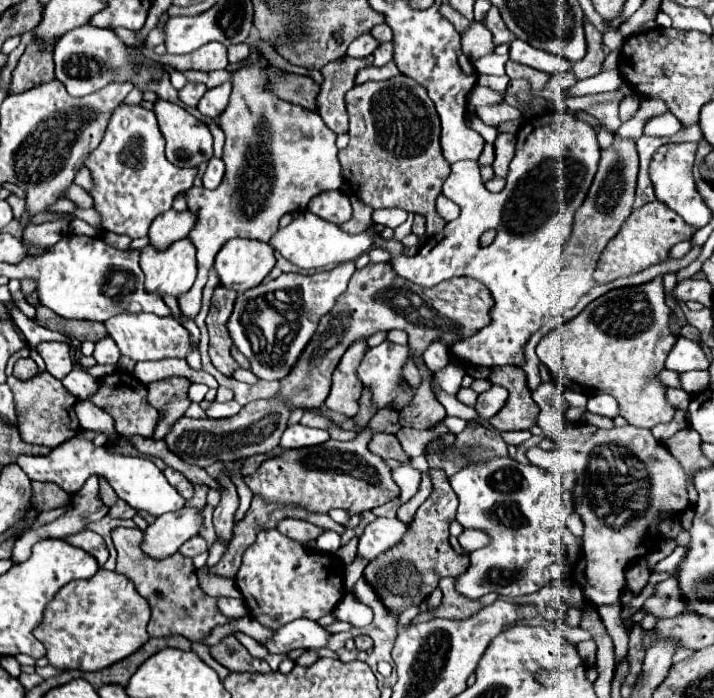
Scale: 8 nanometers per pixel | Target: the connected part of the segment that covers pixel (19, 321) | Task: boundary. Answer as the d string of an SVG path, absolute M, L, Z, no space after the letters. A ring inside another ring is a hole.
M10 310L10 312L12 318L14 318L14 323L20 328L20 330L24 334L24 337L31 346L30 357L32 357L32 359L34 359L34 361L36 362L38 366L38 373L45 371L45 363L37 353L36 346L44 341L60 341L70 343L70 340L66 338L65 335L62 335L57 331L51 331L36 324L33 320L29 319L19 310Z

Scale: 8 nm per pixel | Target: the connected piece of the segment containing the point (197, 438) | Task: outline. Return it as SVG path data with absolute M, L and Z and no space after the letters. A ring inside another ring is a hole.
M368 263L364 269L358 269L350 279L346 293L336 299L336 305L326 313L320 323L314 339L310 339L306 351L298 357L294 371L280 379L280 391L272 399L252 401L234 417L228 419L190 419L182 417L166 435L168 449L184 459L190 465L206 467L214 461L232 463L236 459L246 459L256 453L270 453L278 447L282 431L286 429L290 409L316 409L322 407L326 395L330 393L332 371L336 369L342 353L362 337L370 337L376 331L402 329L410 337L418 369L424 379L430 377L422 353L434 339L446 341L452 345L456 339L466 339L478 329L490 323L488 309L492 307L492 297L488 289L470 277L442 281L434 289L418 287L402 277L398 277L388 263Z

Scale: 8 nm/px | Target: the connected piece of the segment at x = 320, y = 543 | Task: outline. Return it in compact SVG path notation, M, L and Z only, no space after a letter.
M324 531L322 535L318 535L316 539L316 549L322 553L336 553L340 547L340 535L336 531Z

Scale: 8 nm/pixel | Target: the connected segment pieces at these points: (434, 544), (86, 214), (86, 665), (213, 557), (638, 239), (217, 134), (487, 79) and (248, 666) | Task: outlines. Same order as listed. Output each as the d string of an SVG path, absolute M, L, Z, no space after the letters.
M432 469L430 475L432 475L434 491L418 507L414 521L410 523L402 541L396 547L392 547L390 551L376 557L364 569L364 577L376 587L382 601L386 603L386 607L392 613L402 613L410 605L422 603L432 593L432 589L438 587L438 581L442 577L462 575L470 565L468 557L458 555L448 543L448 537L450 537L448 525L454 519L454 513L458 507L458 503L456 503L458 497L454 495L454 489L450 487L450 481L442 469Z
M94 208L78 209L78 211L74 211L74 215L82 221L86 221L86 223L90 223L98 233L102 233L102 219L100 219L100 215L96 213Z
M98 571L90 579L68 583L54 595L44 611L42 627L34 629L36 639L46 647L46 657L56 669L100 671L138 651L146 641L150 607L136 587L116 571Z
M218 539L218 541L208 549L210 557L208 557L208 563L206 563L206 565L216 565L218 559L222 559L222 555L226 553L226 547L228 547L228 543L222 543L222 541Z
M660 201L646 203L638 211L630 213L630 217L620 227L618 235L614 235L614 239L606 245L606 249L602 251L602 255L598 259L594 279L598 283L608 283L618 277L638 273L638 271L646 269L648 265L660 263L667 258L670 249L676 243L689 240L696 231L696 228L684 223L678 215L674 215L664 203L660 203Z
M212 123L212 125L210 125L210 131L212 131L212 135L214 135L214 157L222 157L224 133L222 133L222 129L220 129L216 123Z
M480 75L478 77L478 85L484 85L484 87L490 87L492 91L496 93L504 93L506 91L506 85L508 85L508 75L502 75L502 77L490 77L490 75Z
M228 635L218 645L210 647L210 653L218 663L222 663L230 671L256 671L256 673L270 671L270 665L266 661L254 659L246 651L246 647L242 647L242 643L238 643L238 639L234 635Z

